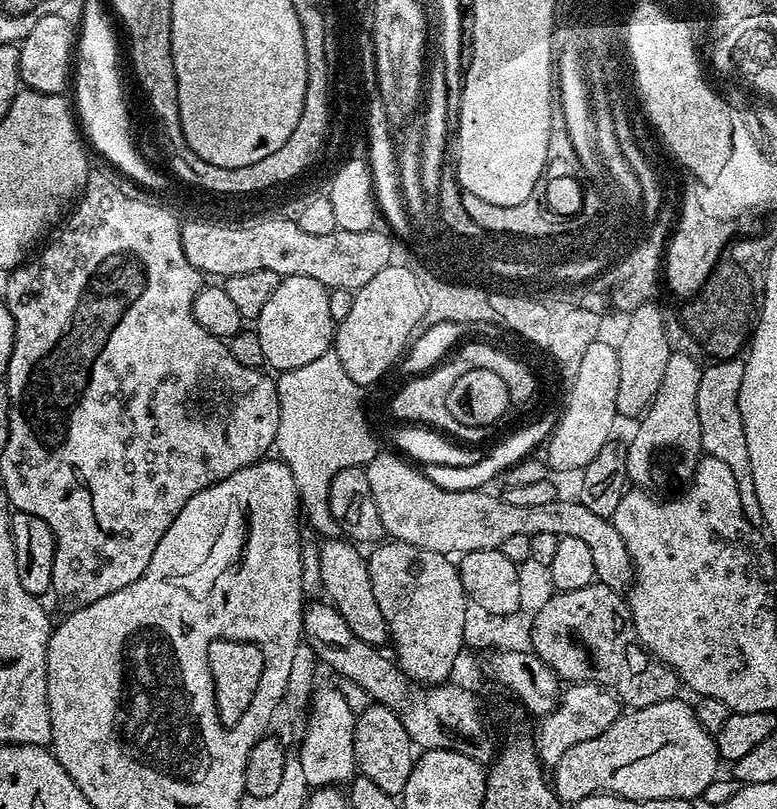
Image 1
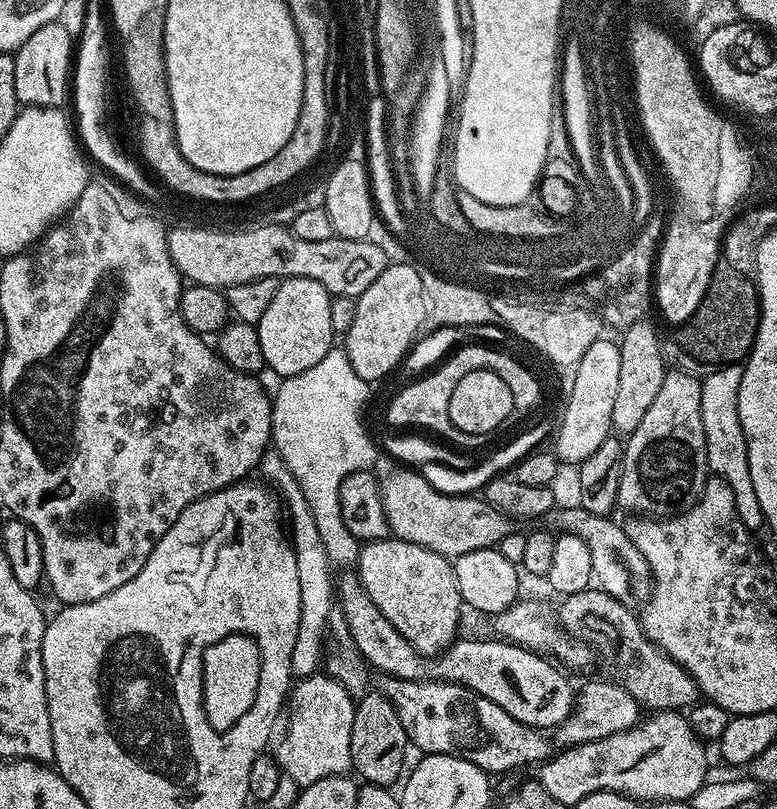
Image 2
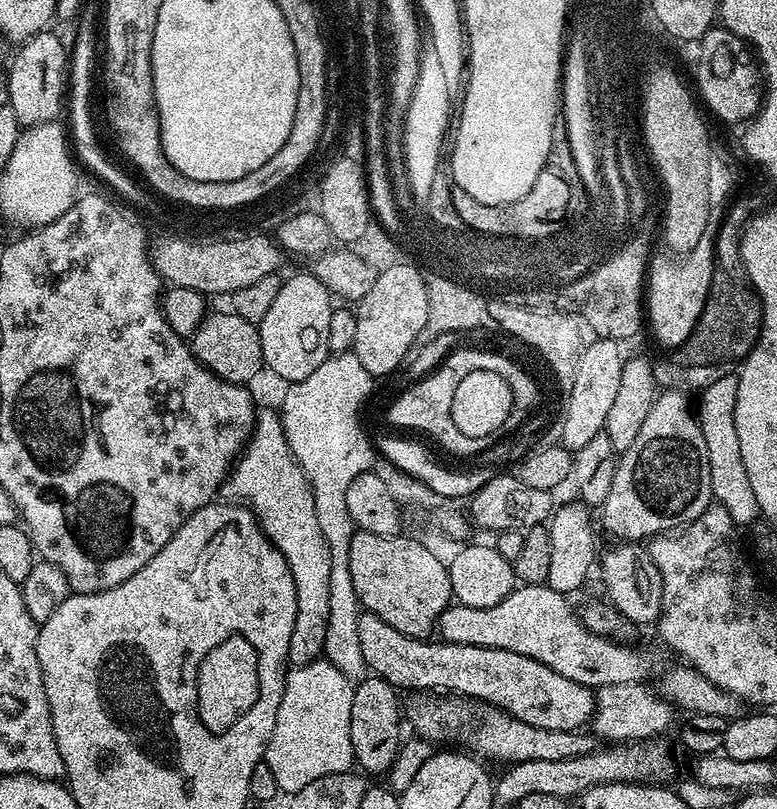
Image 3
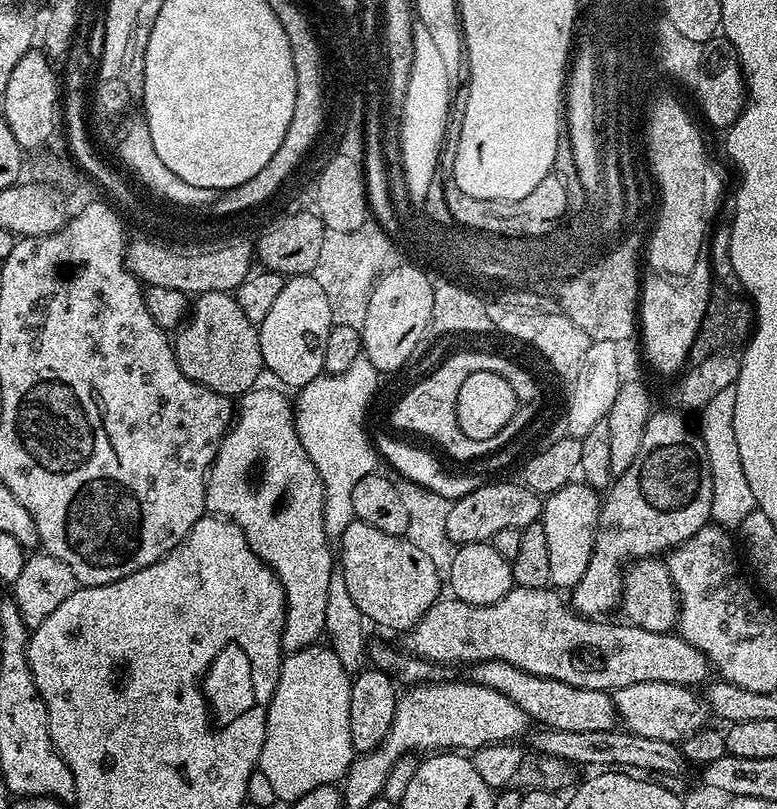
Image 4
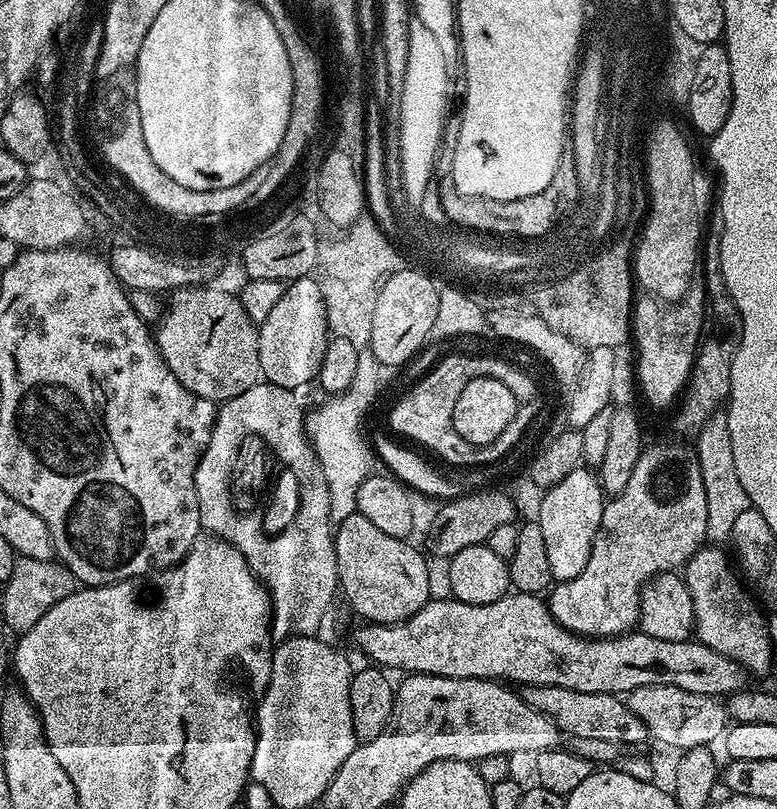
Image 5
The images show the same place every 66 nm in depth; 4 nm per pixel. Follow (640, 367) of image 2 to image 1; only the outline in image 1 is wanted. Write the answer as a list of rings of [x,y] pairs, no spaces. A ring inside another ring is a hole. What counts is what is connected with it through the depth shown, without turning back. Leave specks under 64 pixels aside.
[[[639,304],[627,313],[628,325],[620,336],[620,344],[616,348],[618,354],[618,402],[617,417],[633,416],[639,418],[648,411],[652,399],[656,396],[660,385],[664,383],[666,362],[670,355],[668,348],[668,332],[664,329],[664,316],[660,313],[660,304]]]

